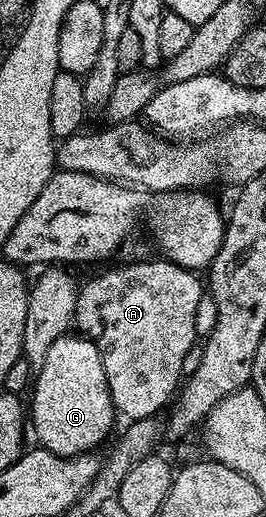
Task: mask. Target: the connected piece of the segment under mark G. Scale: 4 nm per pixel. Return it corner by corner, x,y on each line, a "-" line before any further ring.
69,334
58,338
38,365
34,383
30,389
30,428
36,431
39,447
63,458
80,458
83,452
92,452
112,432
112,423
118,420
118,413
112,404
112,395
106,382
106,370
98,350
91,340
80,334

